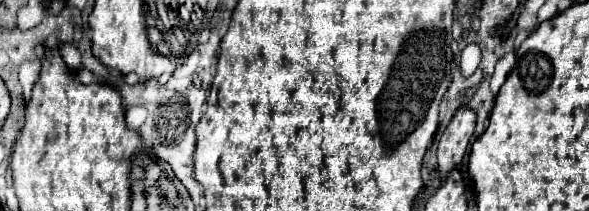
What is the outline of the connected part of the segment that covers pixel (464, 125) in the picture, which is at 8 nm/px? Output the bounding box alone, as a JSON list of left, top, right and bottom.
[438,109,476,177]

